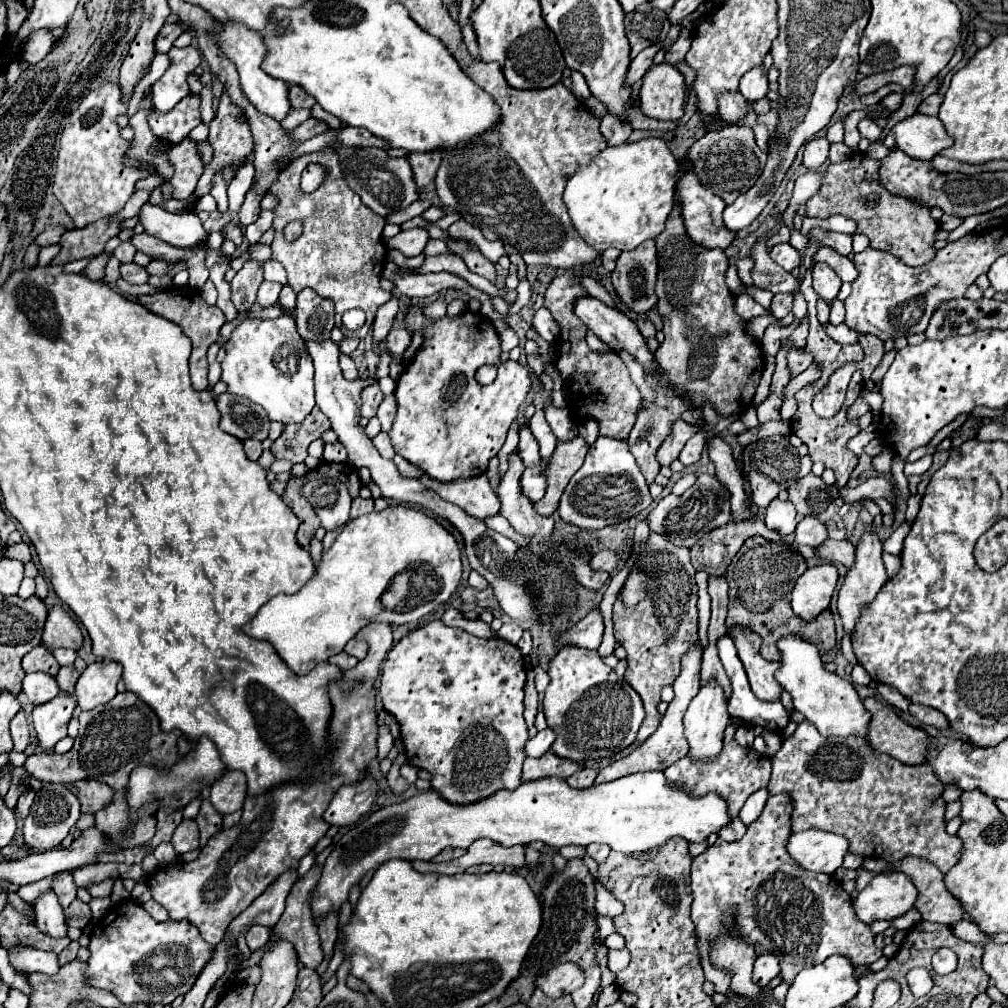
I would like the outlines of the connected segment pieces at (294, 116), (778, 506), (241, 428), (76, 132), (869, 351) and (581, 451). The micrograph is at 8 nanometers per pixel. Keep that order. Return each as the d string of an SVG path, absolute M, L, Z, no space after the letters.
M299 108L299 110L291 110L289 112L289 116L281 122L281 126L285 128L285 130L293 130L293 128L297 128L299 124L303 124L305 120L309 120L311 118L311 110L309 108Z
M775 498L767 506L767 510L765 510L765 524L767 524L769 530L779 532L781 536L793 534L795 532L795 526L797 526L795 506L789 500L787 502L781 502L779 498Z
M229 392L215 396L215 402L221 414L221 424L219 424L221 430L239 440L267 438L269 418L265 416L265 410L259 404L253 404L251 400L245 400L243 396Z
M103 84L81 100L79 108L69 116L63 128L53 192L73 218L75 228L85 228L87 224L119 212L131 198L135 182L149 176L145 170L123 166L122 157L131 143L119 134L115 116L125 112L127 106L121 104L119 84Z
M859 334L859 346L865 350L865 366L861 366L863 382L869 382L871 372L875 370L875 366L879 364L879 360L885 354L883 340L879 340L879 338L871 336L871 334Z
M581 436L573 438L569 444L557 442L555 454L549 466L545 468L545 480L547 480L545 496L535 504L535 510L541 516L551 516L557 510L561 494L567 482L571 480L571 476L581 468L587 450L589 450L589 444Z

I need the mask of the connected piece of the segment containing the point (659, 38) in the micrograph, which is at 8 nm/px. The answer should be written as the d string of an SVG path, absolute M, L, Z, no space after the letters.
M641 4L635 12L625 16L627 38L631 44L631 58L653 44L663 44L671 28L669 18L661 10L653 10L649 4Z

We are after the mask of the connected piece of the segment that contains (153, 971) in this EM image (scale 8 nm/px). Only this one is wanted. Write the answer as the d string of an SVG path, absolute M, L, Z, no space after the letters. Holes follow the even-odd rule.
M133 900L115 904L107 916L99 922L91 936L91 958L85 970L85 978L95 988L111 990L121 1002L145 1002L145 1004L169 1004L179 994L187 994L207 964L213 946L205 944L189 922L167 920L155 922L149 912ZM173 942L173 988L169 988L169 962Z

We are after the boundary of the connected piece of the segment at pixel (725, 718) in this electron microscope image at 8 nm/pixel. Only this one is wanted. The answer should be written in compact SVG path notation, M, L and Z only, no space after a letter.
M709 682L707 686L703 686L699 690L699 694L691 700L687 712L685 712L685 718L683 718L683 724L685 724L685 738L689 742L689 752L687 752L687 758L691 760L715 760L721 750L723 750L723 732L729 724L729 712L727 712L727 698L723 696L723 690L719 684Z

